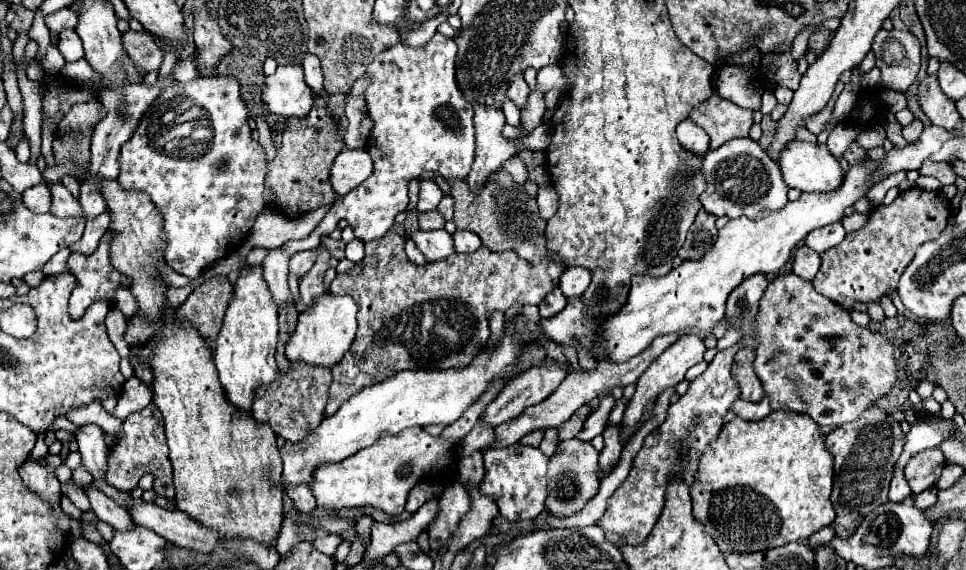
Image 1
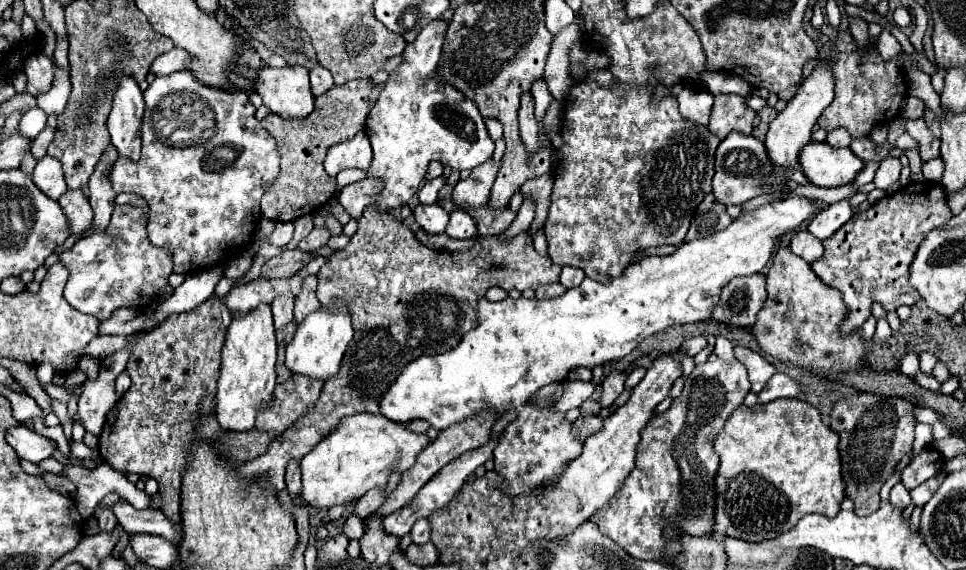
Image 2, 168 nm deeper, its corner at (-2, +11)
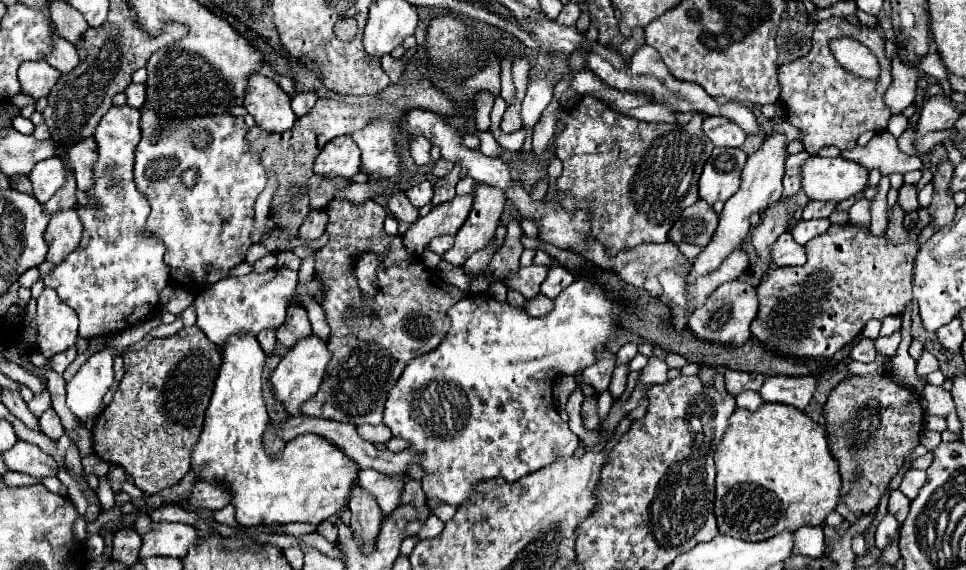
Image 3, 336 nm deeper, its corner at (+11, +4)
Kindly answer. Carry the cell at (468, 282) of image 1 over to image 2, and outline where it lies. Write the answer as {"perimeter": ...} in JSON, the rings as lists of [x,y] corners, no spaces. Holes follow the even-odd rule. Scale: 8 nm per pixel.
{"perimeter":[[[367,206],[363,210],[357,224],[359,224],[357,232],[351,236],[349,244],[341,250],[335,250],[317,274],[319,302],[325,308],[333,308],[335,300],[343,300],[349,308],[351,322],[353,322],[355,336],[349,342],[349,348],[341,360],[341,370],[329,382],[325,382],[317,404],[313,408],[309,408],[297,420],[297,424],[293,424],[289,430],[285,430],[283,438],[273,442],[269,452],[265,452],[257,460],[245,462],[237,468],[237,472],[245,480],[265,478],[267,480],[265,486],[273,488],[277,492],[285,490],[285,480],[283,480],[285,464],[291,458],[301,460],[313,448],[313,444],[321,442],[321,438],[325,434],[329,434],[329,430],[332,430],[343,416],[357,414],[357,412],[379,414],[381,396],[387,392],[387,386],[405,368],[405,366],[397,366],[397,364],[409,364],[423,354],[441,354],[449,348],[455,348],[455,344],[461,340],[461,336],[477,324],[473,304],[477,304],[477,300],[485,296],[487,288],[501,286],[503,290],[529,290],[529,288],[537,290],[543,284],[559,282],[561,266],[553,264],[549,256],[537,254],[527,232],[523,232],[511,240],[499,240],[497,236],[479,236],[477,244],[471,250],[439,252],[439,250],[431,250],[431,248],[423,246],[411,232],[411,228],[407,228],[403,222],[395,220],[389,212],[379,212],[373,206]]]}

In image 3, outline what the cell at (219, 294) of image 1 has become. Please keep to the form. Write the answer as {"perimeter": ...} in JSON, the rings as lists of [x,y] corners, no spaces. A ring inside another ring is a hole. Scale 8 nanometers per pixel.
{"perimeter":[[[196,325],[184,327],[172,337],[152,339],[144,347],[144,353],[146,357],[142,357],[142,349],[138,349],[122,355],[126,373],[118,385],[118,391],[114,393],[112,403],[94,419],[92,447],[102,461],[122,467],[144,495],[152,495],[176,485],[188,473],[192,447],[198,443],[198,435],[204,423],[204,411],[208,407],[214,381],[218,377],[222,357],[220,349],[210,343],[210,339]]]}

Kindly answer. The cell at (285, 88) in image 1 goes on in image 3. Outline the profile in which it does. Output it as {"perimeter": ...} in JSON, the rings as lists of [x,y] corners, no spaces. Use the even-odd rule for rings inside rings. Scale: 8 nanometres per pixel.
{"perimeter":[[[258,73],[248,77],[244,107],[266,131],[288,131],[298,119],[290,107],[290,95],[276,81]]]}

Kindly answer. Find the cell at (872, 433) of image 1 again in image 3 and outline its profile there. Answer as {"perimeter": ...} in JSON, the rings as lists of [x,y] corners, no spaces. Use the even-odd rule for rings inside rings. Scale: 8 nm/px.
{"perimeter":[[[888,373],[854,375],[854,377],[846,377],[844,381],[840,381],[838,387],[830,393],[824,405],[824,427],[828,433],[830,451],[840,465],[840,475],[842,475],[840,497],[844,499],[846,507],[856,517],[864,517],[880,501],[882,491],[888,487],[890,479],[904,465],[906,455],[918,445],[920,433],[924,429],[924,409],[920,405],[918,393],[896,385]]]}

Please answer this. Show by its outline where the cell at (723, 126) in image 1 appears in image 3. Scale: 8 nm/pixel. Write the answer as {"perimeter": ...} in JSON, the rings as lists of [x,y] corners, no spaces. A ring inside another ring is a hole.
{"perimeter":[[[706,117],[702,131],[716,147],[740,147],[746,139],[746,133],[726,117]]]}

